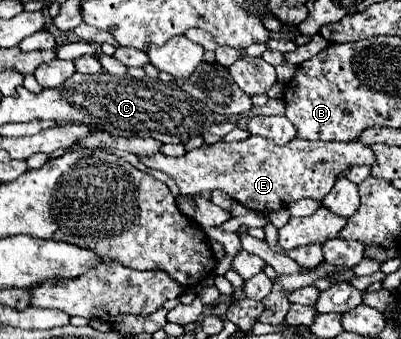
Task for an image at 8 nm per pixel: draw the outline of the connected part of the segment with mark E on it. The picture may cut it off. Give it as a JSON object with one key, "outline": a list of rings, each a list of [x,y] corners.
{"outline":[[[249,136],[241,142],[219,140],[215,144],[191,150],[181,158],[153,154],[139,156],[139,160],[147,168],[169,174],[177,182],[181,194],[223,190],[235,202],[251,210],[273,212],[287,208],[291,202],[301,198],[323,200],[323,196],[333,188],[335,180],[341,174],[345,174],[351,166],[371,166],[375,162],[375,154],[369,146],[363,146],[359,142],[311,142],[295,138],[285,146],[277,146],[267,138]]]}

